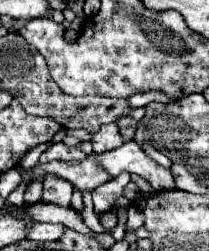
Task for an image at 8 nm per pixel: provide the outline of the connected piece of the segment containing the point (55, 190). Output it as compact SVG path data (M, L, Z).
M47 174L43 178L43 200L51 202L51 204L59 204L59 206L71 206L71 192L73 186L69 182L65 182L63 178L57 178L53 174Z

